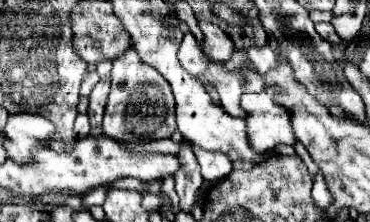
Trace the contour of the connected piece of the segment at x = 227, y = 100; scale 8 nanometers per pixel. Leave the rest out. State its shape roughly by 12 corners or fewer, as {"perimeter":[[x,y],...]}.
{"perimeter":[[209,63],[205,79],[215,85],[221,107],[245,119],[241,71]]}

